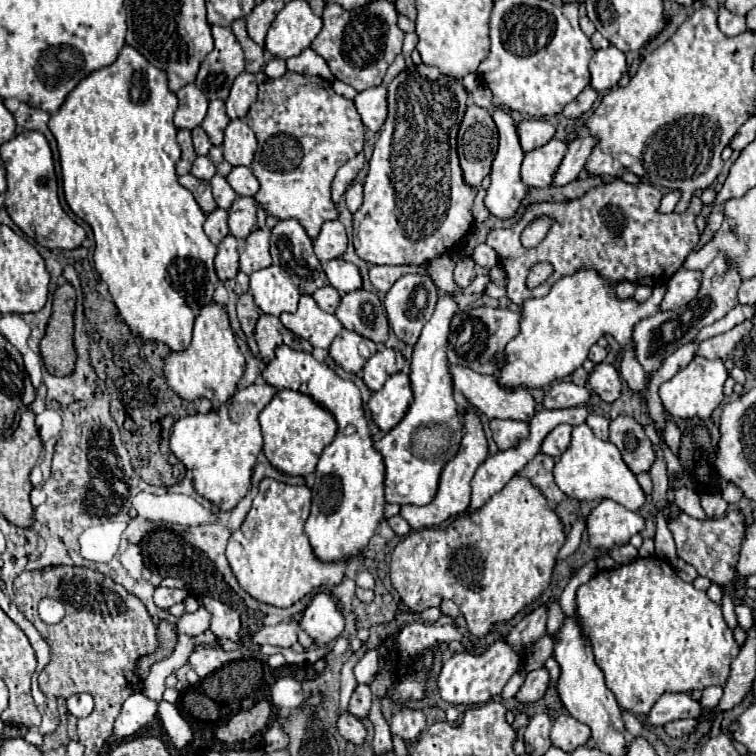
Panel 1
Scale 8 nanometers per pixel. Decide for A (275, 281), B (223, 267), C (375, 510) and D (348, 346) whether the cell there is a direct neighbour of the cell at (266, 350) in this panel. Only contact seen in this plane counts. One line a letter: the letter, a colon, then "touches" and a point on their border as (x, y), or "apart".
A: touches (270, 314)
B: apart
C: touches (282, 344)
D: apart

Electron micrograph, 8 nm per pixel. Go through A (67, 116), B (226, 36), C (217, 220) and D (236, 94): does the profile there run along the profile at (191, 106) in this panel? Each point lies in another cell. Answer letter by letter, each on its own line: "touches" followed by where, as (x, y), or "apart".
A: touches (175, 111)
B: touches (201, 91)
C: apart
D: apart

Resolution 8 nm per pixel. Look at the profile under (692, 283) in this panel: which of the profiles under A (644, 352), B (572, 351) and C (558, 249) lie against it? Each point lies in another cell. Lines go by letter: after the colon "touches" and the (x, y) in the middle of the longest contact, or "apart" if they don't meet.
A: touches (689, 301)
B: touches (661, 299)
C: touches (673, 275)

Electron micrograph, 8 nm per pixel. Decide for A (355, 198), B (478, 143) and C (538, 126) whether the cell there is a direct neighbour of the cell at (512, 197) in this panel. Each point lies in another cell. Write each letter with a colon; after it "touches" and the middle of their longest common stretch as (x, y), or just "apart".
A: apart
B: touches (498, 140)
C: touches (519, 139)

